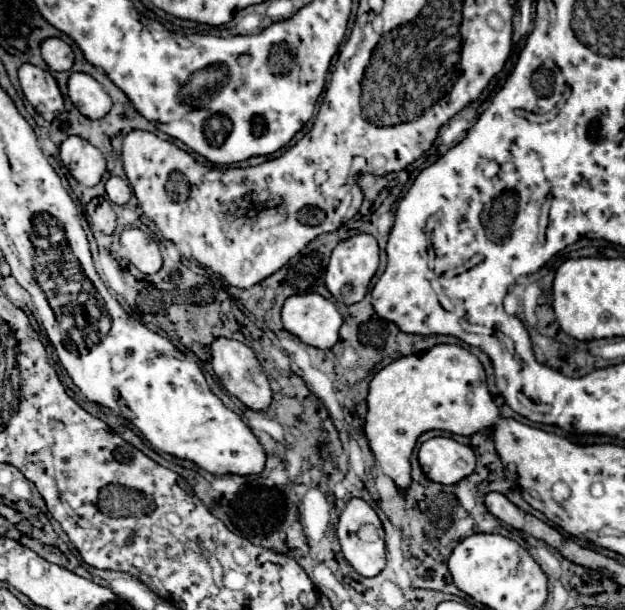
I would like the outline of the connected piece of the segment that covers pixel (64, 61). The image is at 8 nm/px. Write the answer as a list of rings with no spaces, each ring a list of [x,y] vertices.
[[[45,39],[41,43],[41,55],[53,71],[69,71],[73,65],[73,51],[61,39]]]

